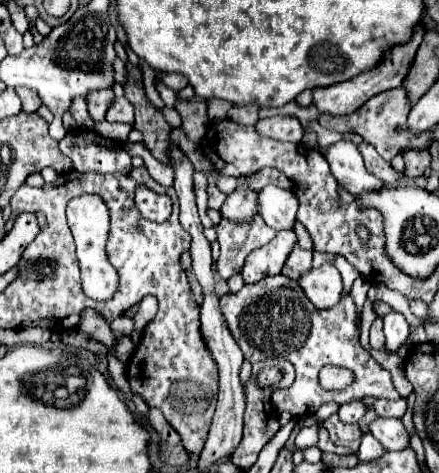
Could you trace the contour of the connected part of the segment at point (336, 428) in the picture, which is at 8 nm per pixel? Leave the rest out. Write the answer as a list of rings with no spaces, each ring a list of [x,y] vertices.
[[[331,415],[327,419],[321,421],[321,425],[329,431],[329,439],[335,443],[335,445],[345,445],[349,449],[359,449],[359,441],[361,441],[361,429],[359,425],[343,425],[339,421],[337,415]]]

